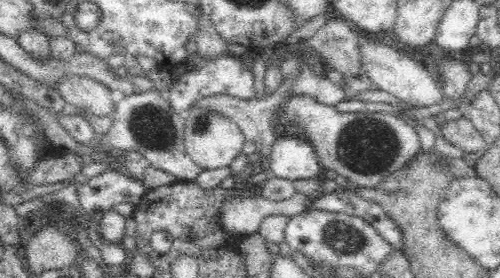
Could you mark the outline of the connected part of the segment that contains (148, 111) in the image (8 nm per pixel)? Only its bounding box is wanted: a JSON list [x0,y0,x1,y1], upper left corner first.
[93,88,202,181]

